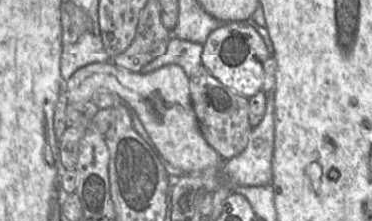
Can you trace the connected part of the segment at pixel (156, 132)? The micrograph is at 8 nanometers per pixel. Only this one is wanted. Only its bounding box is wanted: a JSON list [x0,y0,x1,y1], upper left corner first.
[64,61,224,174]

